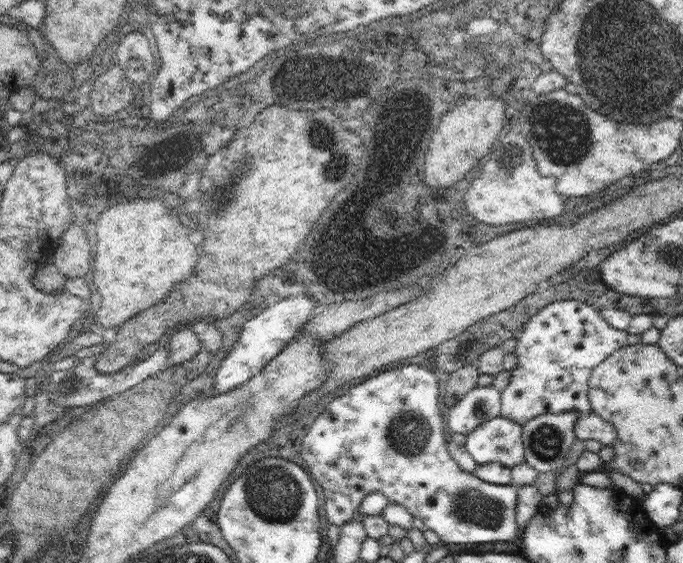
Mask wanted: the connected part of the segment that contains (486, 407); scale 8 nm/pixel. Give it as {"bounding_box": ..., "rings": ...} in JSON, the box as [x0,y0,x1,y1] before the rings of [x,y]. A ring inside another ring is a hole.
{"bounding_box":[449,385,501,434],"rings":[[[492,385],[476,387],[449,408],[449,430],[456,434],[470,434],[478,426],[500,415],[501,392]]]}

